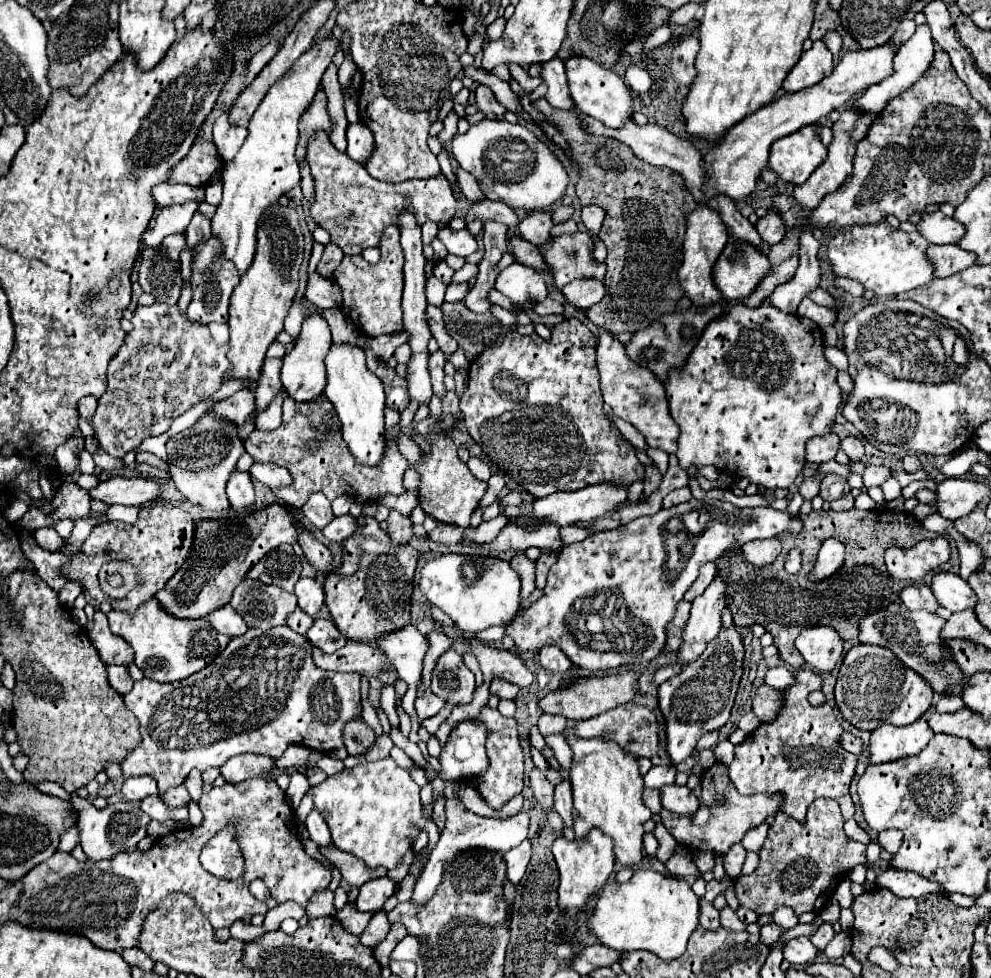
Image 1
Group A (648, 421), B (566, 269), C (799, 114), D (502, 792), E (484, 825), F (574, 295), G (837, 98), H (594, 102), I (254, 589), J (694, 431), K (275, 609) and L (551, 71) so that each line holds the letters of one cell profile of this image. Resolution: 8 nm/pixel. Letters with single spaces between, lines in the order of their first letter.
A
B
C G
D
E
F
H
I K
J
L

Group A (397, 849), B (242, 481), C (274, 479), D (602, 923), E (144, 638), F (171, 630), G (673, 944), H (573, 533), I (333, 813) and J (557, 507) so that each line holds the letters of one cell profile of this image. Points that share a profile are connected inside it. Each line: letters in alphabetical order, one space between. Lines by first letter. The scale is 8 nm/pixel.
A I
B
C
D G
E F
H
J

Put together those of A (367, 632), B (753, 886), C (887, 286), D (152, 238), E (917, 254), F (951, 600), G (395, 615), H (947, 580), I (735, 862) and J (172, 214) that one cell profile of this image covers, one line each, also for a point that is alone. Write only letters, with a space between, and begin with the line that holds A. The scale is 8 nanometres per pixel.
A G
B
C E
D J
F H
I

